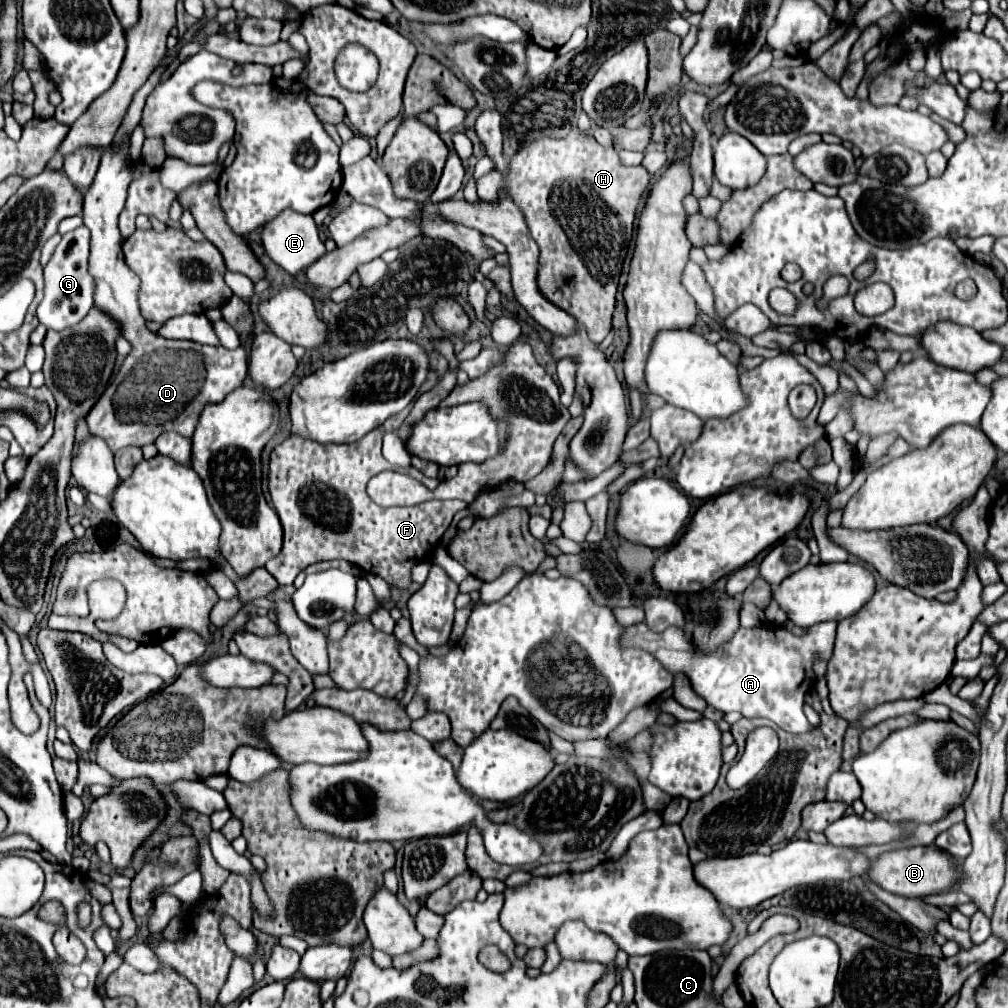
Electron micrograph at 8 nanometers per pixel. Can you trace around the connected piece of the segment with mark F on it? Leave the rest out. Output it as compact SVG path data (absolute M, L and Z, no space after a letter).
M379 428L353 444L319 444L313 440L289 436L287 440L283 440L273 448L269 456L269 492L273 498L273 506L281 518L285 538L283 538L281 552L273 560L269 560L265 568L271 576L275 576L279 584L291 586L295 576L301 570L305 570L309 564L343 558L359 566L363 572L373 572L385 578L391 586L405 590L411 584L411 568L419 564L433 550L433 546L441 540L443 532L449 528L453 516L467 506L461 500L427 500L427 502L421 502L419 506L409 506L409 508L377 506L367 496L365 486L369 478L373 478L373 474L379 474L381 470L389 468L389 470L397 470L407 476L413 476L429 490L433 490L439 484L439 480L427 478L413 466L411 468L397 468L393 464L387 466L387 460L381 454L381 438L383 438L383 432Z

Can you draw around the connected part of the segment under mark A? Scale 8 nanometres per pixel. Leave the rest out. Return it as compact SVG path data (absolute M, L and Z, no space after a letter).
M645 622L633 624L625 630L625 638L621 638L621 646L641 646L641 650L649 650L649 654L655 654L657 660L665 666L665 670L669 670L671 674L683 672L689 680L693 690L707 700L709 706L721 710L721 712L741 712L745 718L769 718L773 720L779 728L783 728L785 732L791 734L801 734L805 730L811 730L813 726L807 722L805 714L803 714L803 704L805 704L805 692L809 692L815 684L815 672L813 672L813 660L815 656L819 658L829 658L833 652L833 642L835 642L835 630L837 630L837 622L821 622L815 624L813 628L807 630L805 636L795 636L789 630L781 628L781 626L761 626L761 628L739 628L737 634L725 642L723 646L719 646L719 650L707 654L701 652L687 636L681 628L669 628L663 634L653 634L653 630L649 630L645 626Z

